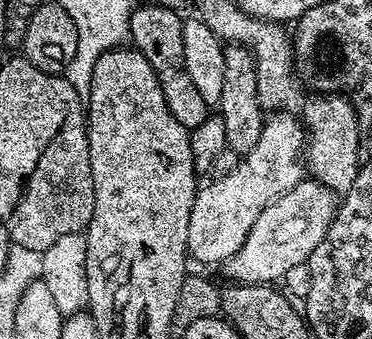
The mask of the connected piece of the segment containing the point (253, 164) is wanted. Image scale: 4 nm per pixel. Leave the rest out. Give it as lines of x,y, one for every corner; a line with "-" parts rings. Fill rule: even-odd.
284,110
270,115
265,121
259,142
246,156
238,159
235,170
220,178
210,179
210,184
198,187
197,197
191,206
187,222
186,249
190,257
205,264
224,265
245,244
255,218
271,202
293,191
301,183
307,169
303,153
307,132
296,115

